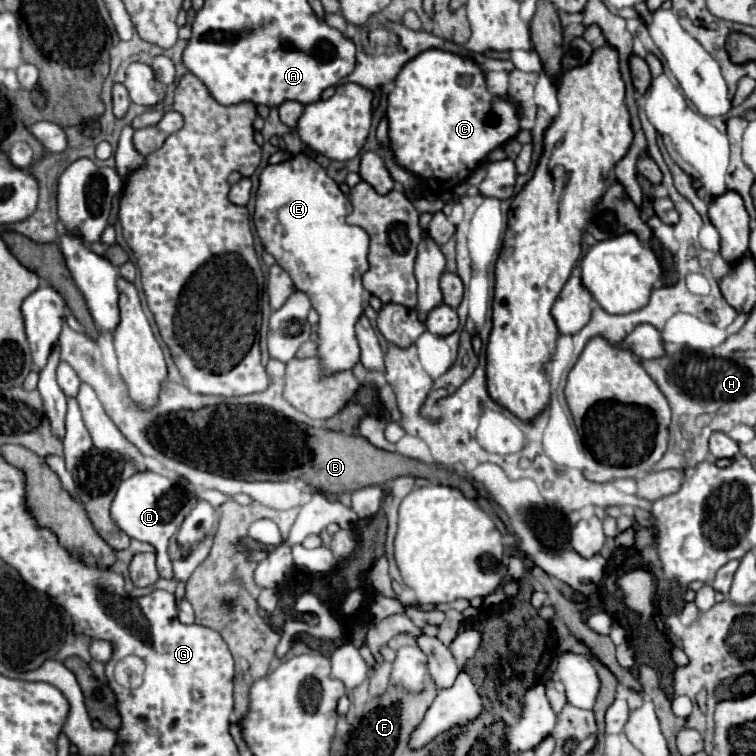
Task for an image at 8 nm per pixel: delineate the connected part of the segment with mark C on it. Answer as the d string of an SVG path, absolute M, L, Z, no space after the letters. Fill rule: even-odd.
M429 48L419 56L411 58L401 72L397 74L393 88L387 94L387 118L389 118L389 142L393 150L395 162L409 170L413 176L419 178L421 184L429 188L429 182L449 182L461 184L465 182L481 162L499 148L501 144L509 142L519 132L519 106L507 98L495 96L489 92L485 82L485 72L479 64L471 58Z

